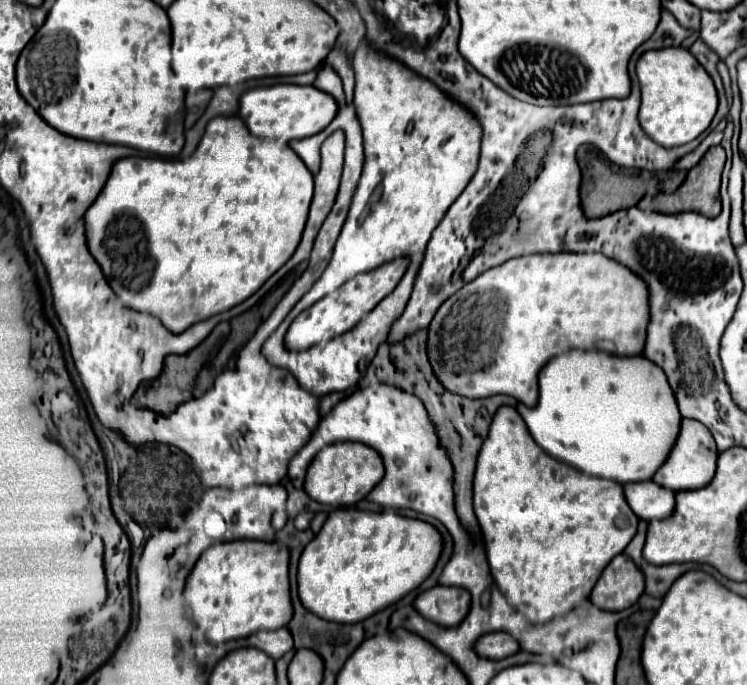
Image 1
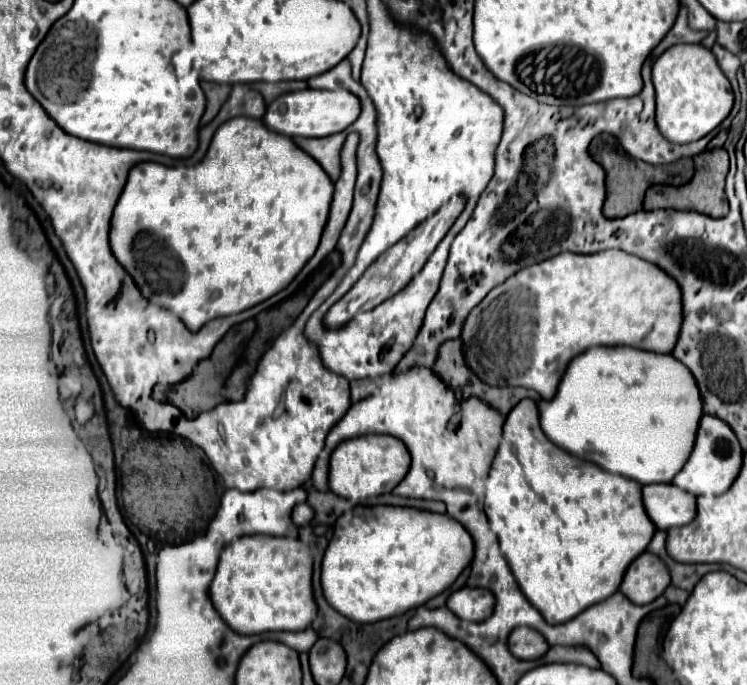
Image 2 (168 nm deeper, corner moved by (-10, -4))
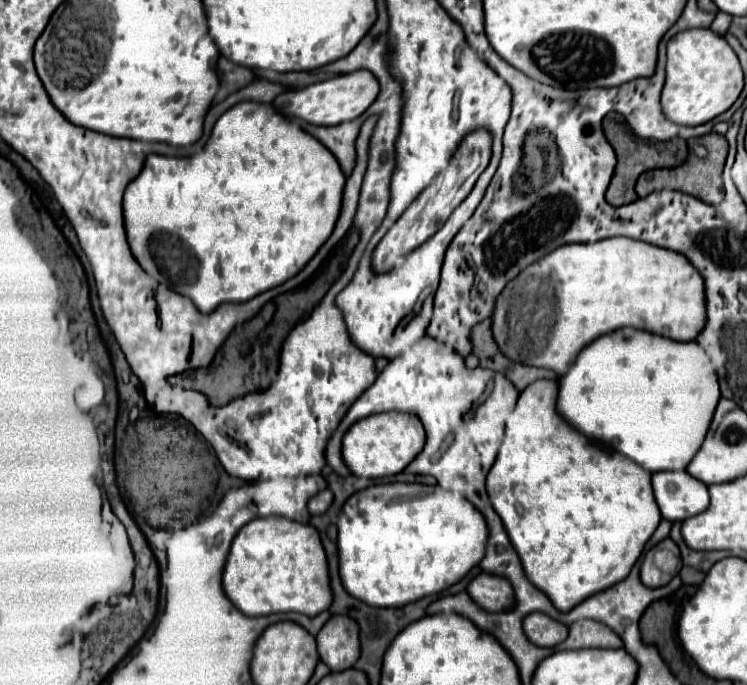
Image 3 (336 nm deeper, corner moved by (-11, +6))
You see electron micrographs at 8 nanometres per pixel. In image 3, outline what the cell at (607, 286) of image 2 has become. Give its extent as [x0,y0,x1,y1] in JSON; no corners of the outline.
[535,238,705,376]

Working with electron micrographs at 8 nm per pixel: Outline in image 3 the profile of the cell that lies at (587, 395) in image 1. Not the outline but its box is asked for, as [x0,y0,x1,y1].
[557,328,719,472]

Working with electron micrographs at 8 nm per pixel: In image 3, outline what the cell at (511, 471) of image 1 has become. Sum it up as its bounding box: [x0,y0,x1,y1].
[487,380,661,612]

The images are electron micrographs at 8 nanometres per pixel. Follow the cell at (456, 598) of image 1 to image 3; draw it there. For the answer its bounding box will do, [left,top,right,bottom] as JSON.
[467,572,515,612]

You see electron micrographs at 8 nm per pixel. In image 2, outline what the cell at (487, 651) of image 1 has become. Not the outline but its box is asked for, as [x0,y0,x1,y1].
[508,626,550,660]

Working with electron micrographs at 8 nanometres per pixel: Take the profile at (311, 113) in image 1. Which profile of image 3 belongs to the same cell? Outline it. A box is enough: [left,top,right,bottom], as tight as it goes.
[273,70,379,126]

